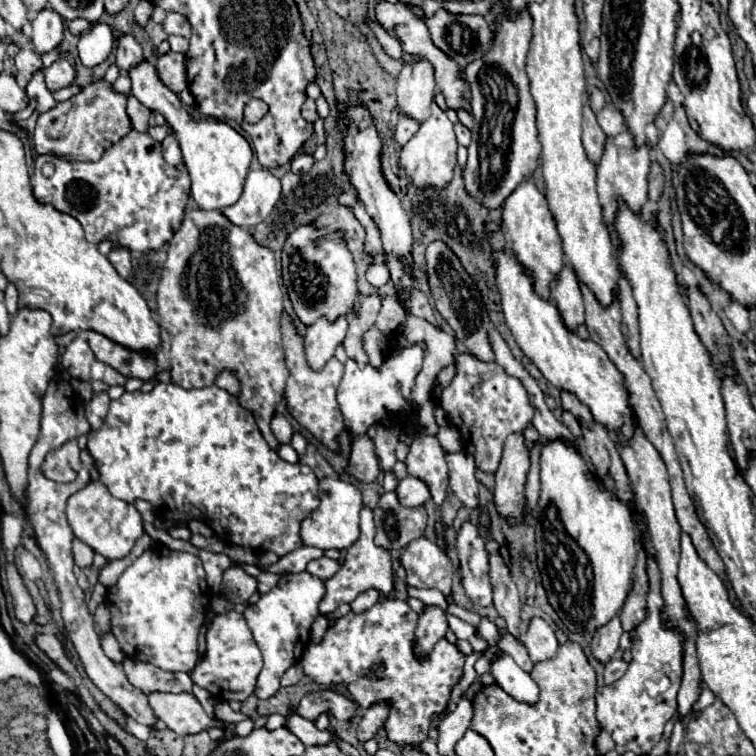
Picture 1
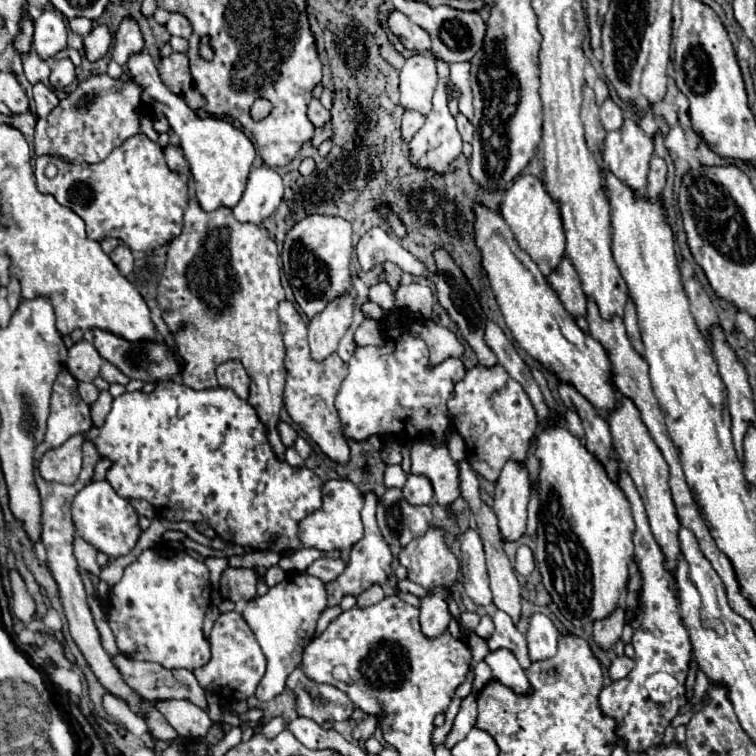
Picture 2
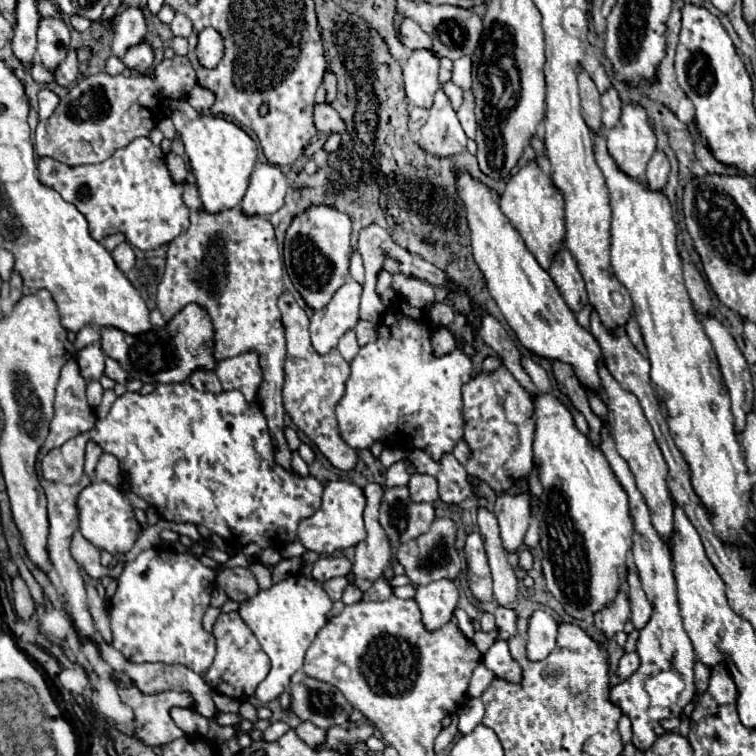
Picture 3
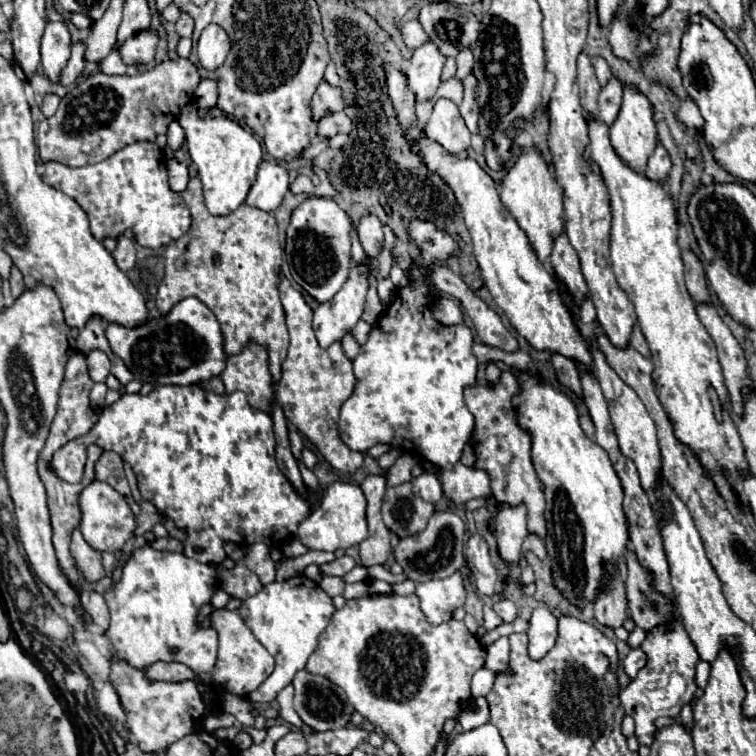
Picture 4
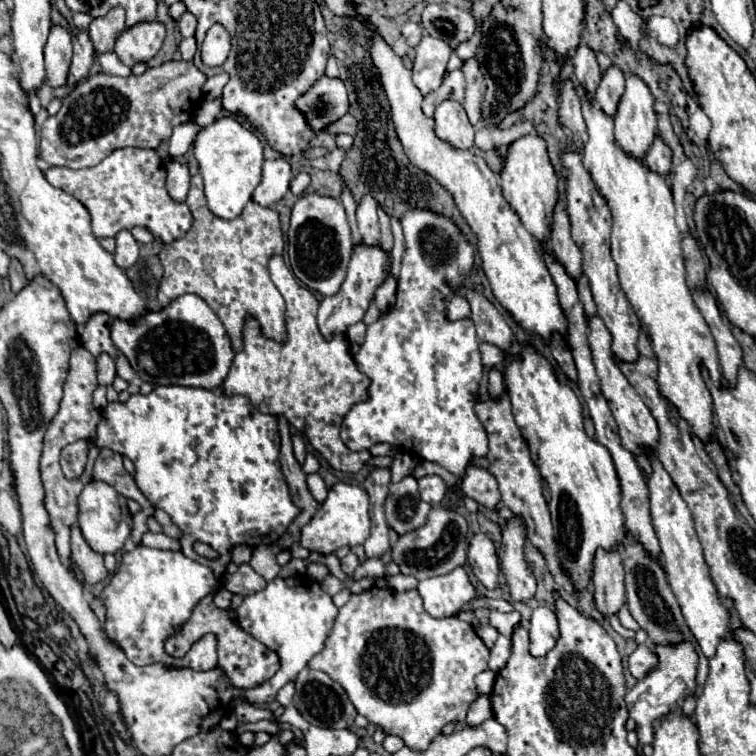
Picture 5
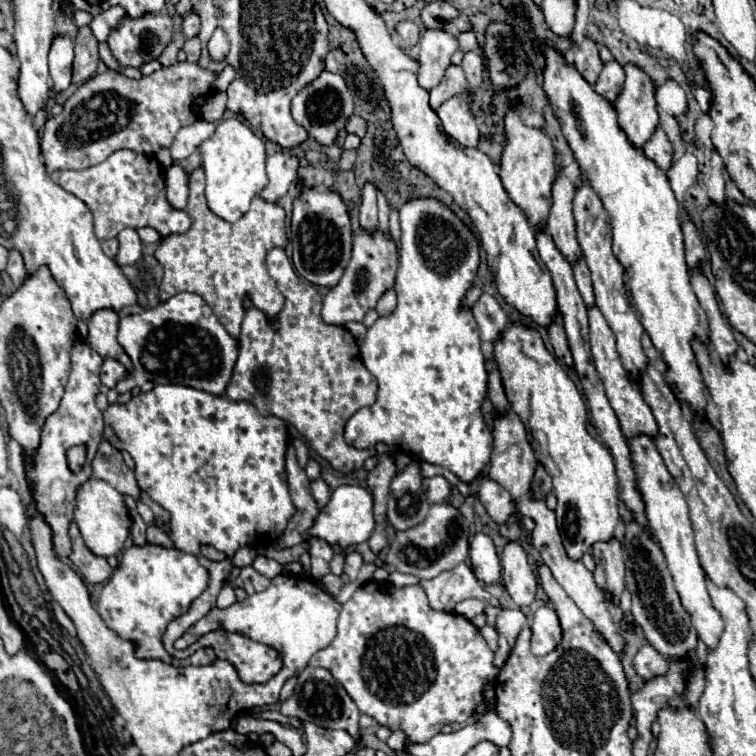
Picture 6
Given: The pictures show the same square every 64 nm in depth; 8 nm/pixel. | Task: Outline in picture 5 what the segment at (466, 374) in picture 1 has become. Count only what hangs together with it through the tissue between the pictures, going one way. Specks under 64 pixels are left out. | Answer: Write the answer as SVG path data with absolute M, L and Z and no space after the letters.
M504 392L498 400L494 400L494 398L488 398L488 400L476 398L474 412L480 418L486 434L488 434L486 460L488 460L488 470L494 474L494 478L498 482L502 504L506 504L512 512L520 512L520 516L524 516L524 522L528 526L528 540L534 544L534 548L538 548L544 554L556 584L560 584L564 590L576 594L578 602L580 602L580 608L588 616L592 616L594 620L604 620L600 616L600 612L596 612L596 606L594 606L594 600L592 600L592 590L590 588L584 590L584 592L574 590L572 580L568 580L568 574L562 572L562 568L560 568L560 564L556 560L556 544L554 544L554 536L552 536L550 512L548 512L548 506L546 506L546 500L544 500L544 494L542 494L544 482L542 482L542 476L540 476L538 468L532 464L530 450L528 450L528 444L526 444L520 428L516 428L516 422L512 420L512 408L510 408L508 394Z

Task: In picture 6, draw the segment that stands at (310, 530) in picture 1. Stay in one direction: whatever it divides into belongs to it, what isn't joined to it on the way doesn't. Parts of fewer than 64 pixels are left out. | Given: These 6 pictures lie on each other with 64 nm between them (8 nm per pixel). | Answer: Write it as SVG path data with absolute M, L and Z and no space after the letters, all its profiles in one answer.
M338 486L332 492L330 502L316 516L308 534L320 540L326 540L330 546L338 544L340 548L346 548L346 546L356 546L360 542L366 542L372 534L372 528L374 528L372 494L360 486Z

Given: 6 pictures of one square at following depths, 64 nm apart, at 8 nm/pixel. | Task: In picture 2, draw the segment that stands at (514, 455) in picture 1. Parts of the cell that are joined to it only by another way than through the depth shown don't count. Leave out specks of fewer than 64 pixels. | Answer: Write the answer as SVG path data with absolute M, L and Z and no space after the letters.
M508 460L496 480L492 510L498 516L504 540L518 540L526 532L526 506L530 498L530 476L522 462Z

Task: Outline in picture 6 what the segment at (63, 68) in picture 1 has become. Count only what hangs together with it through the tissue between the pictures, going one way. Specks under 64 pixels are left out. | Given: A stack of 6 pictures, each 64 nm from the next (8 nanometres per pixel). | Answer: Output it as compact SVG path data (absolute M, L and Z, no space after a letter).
M88 26L78 30L74 50L76 50L76 56L74 56L74 64L72 64L72 84L80 86L96 74L96 66L100 62L98 42Z

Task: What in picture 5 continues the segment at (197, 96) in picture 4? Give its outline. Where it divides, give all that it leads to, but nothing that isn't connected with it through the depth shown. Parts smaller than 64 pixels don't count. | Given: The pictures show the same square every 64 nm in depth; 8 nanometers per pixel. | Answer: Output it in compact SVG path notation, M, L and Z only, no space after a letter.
M224 72L218 74L218 76L208 78L208 80L204 82L202 90L200 90L200 92L202 92L202 98L204 98L204 100L214 100L214 98L218 98L226 82L228 82L228 74L224 74Z

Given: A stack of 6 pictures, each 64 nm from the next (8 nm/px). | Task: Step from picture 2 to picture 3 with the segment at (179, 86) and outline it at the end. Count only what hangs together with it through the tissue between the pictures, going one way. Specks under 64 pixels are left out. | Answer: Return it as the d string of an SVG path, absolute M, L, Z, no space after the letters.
M174 56L174 58L164 58L158 66L156 66L156 76L148 78L148 76L128 76L124 78L120 76L110 76L106 72L88 76L84 80L80 80L58 104L58 108L54 110L54 114L46 120L48 126L40 124L36 126L36 136L34 136L34 148L38 156L50 156L54 160L60 160L64 164L70 166L78 166L78 164L98 164L104 162L106 158L110 158L118 148L128 146L134 138L138 136L148 136L150 130L164 118L164 116L138 116L138 94L142 96L144 102L156 102L156 94L160 96L168 96L168 98L186 98L188 92L196 86L196 74L194 68L190 64L190 60L186 56Z

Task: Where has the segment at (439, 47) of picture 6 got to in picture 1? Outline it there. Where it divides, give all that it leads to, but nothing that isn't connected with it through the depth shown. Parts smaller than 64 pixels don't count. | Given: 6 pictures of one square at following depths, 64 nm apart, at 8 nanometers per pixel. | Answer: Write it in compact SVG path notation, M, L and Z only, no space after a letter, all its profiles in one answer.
M416 60L404 64L396 86L400 112L418 122L428 120L434 88L436 88L434 72L428 60Z

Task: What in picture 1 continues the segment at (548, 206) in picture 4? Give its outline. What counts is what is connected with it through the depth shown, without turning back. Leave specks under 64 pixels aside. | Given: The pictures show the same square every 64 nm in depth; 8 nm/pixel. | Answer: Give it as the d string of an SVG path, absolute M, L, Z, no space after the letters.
M524 180L508 196L508 200L504 202L504 208L502 208L502 224L508 234L512 254L532 276L534 292L542 300L550 300L550 282L564 268L564 252L562 252L562 244L560 244L560 236L556 232L556 222L552 220L552 214L548 210L548 202L532 180Z

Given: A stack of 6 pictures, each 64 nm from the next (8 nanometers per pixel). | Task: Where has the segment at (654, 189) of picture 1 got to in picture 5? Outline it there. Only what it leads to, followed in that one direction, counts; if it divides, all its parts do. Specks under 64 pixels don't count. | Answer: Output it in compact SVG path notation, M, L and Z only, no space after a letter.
M658 136L652 144L652 148L648 150L648 156L644 158L644 166L660 176L668 176L670 172L670 162L672 162L672 152L670 148L664 144L664 140Z

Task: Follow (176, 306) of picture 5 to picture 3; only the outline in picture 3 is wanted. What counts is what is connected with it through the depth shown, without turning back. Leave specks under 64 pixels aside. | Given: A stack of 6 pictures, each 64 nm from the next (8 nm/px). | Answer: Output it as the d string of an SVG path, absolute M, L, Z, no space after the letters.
M188 304L188 308L176 314L174 320L170 320L164 328L150 330L140 336L128 336L116 328L98 328L98 334L102 352L114 358L130 374L130 378L142 382L184 382L192 374L192 368L216 368L216 360L212 360L212 324L208 314L198 304Z

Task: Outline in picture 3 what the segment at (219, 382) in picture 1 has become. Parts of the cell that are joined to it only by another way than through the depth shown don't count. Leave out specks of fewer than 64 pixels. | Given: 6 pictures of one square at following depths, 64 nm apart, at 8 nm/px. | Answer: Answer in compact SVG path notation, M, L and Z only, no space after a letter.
M246 352L234 358L222 360L216 366L216 374L224 390L240 390L250 404L254 402L256 388L260 386L260 380L262 380L258 356L254 352Z

